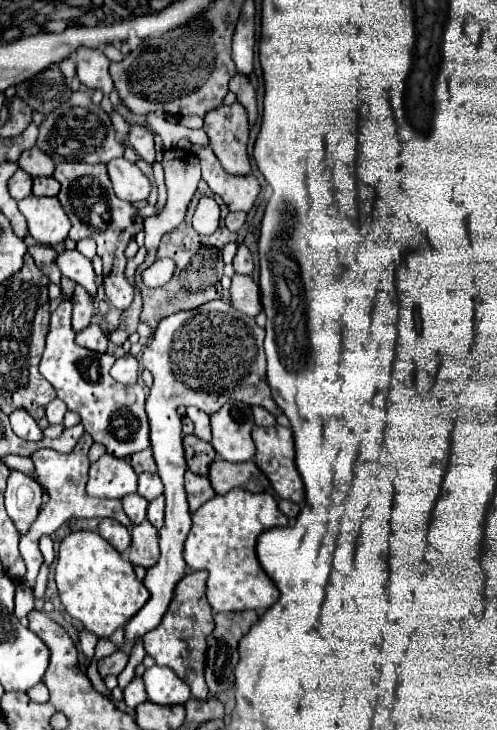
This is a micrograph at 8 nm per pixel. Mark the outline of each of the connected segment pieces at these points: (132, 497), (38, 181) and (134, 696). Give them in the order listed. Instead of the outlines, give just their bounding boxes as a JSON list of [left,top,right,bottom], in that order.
[[121,492,149,526],[33,176,59,196],[123,678,147,708]]

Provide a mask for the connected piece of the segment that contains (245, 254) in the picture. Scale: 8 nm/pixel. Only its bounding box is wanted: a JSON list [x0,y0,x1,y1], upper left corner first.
[233,244,253,274]

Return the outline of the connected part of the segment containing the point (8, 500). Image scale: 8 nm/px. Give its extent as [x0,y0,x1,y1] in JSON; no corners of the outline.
[5,470,41,534]

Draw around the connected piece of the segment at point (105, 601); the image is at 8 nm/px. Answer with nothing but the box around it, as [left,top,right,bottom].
[55,530,149,638]

